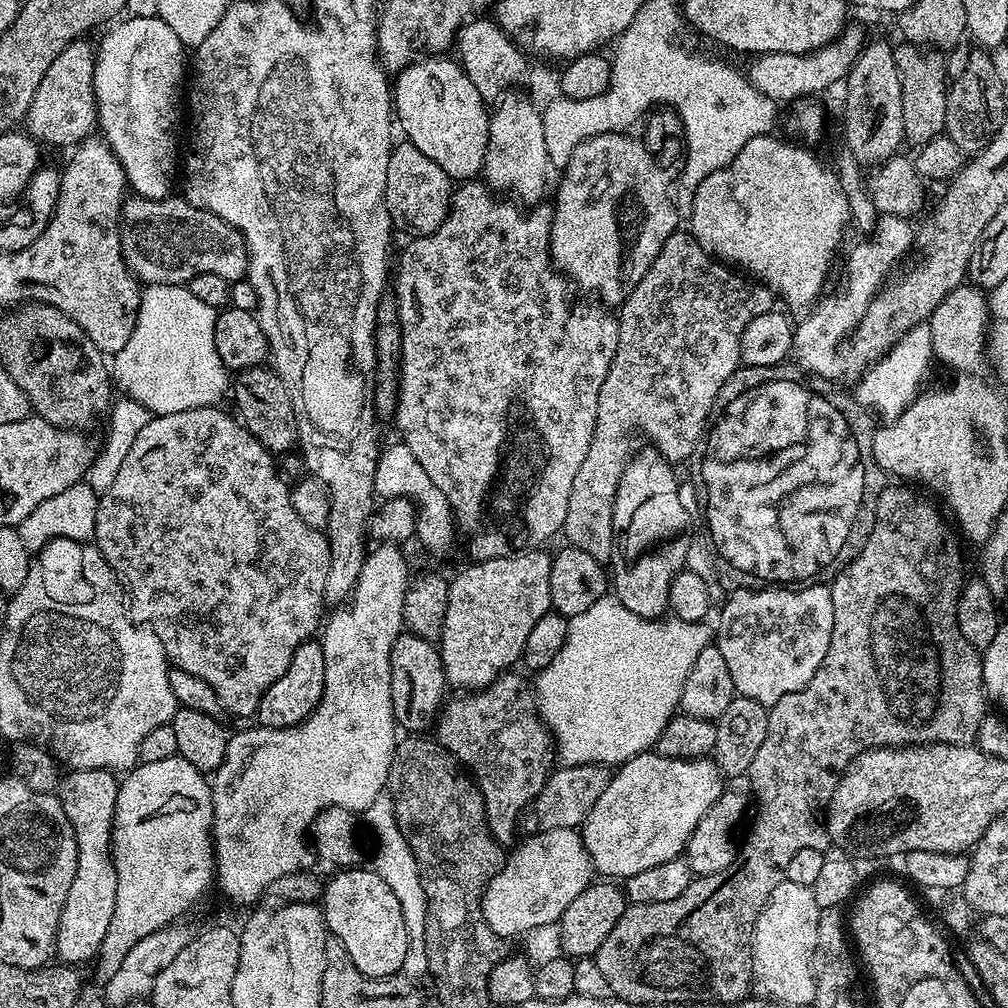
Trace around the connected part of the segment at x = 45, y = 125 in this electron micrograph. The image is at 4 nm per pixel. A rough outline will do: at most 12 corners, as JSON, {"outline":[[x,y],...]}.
{"outline":[[70,42],[26,117],[41,145],[71,149],[97,127],[96,48]]}

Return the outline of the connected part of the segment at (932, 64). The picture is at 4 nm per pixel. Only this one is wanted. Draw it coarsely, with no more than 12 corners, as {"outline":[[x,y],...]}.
{"outline":[[892,49],[902,82],[907,143],[944,132],[950,82],[945,53]]}

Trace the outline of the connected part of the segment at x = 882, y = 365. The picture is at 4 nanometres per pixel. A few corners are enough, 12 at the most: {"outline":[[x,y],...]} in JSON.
{"outline":[[916,325],[863,369],[856,401],[897,420],[921,391],[934,353]]}

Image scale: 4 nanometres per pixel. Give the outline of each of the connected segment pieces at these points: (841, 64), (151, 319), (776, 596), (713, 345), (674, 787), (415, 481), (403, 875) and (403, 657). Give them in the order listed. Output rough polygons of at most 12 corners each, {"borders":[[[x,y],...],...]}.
{"borders":[[[849,23],[813,52],[765,52],[746,68],[771,100],[795,102],[845,79],[866,35]],[[182,284],[140,293],[110,360],[152,416],[221,403],[217,309]],[[744,588],[714,646],[736,695],[765,706],[814,678],[831,591]],[[678,230],[618,308],[562,536],[611,561],[638,431],[698,448],[771,288]],[[639,752],[582,825],[593,869],[677,859],[725,795],[711,759]],[[411,450],[383,452],[376,496],[416,506],[415,539],[442,555],[458,537],[448,500]],[[387,794],[366,811],[374,871],[406,922],[402,972],[428,976],[426,890]],[[405,631],[390,650],[397,725],[427,733],[442,711],[439,647]]]}

